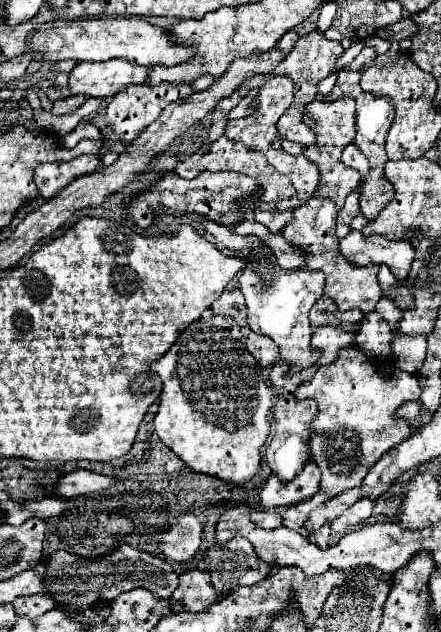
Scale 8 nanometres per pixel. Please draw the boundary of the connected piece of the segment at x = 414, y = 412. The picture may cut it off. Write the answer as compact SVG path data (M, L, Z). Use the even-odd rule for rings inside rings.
M411 402L411 404L403 404L403 408L399 408L399 416L403 416L403 420L411 420L413 428L419 428L421 420L421 402Z

